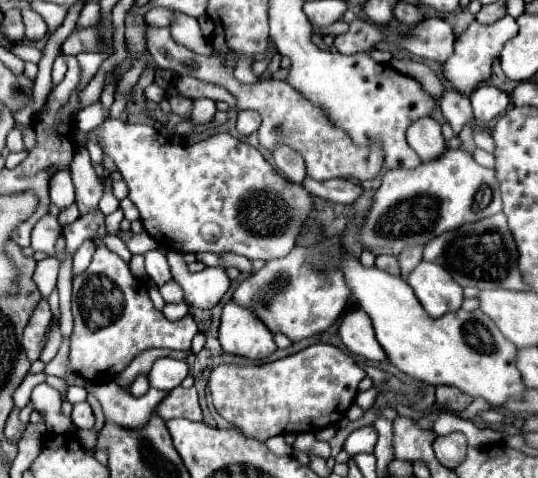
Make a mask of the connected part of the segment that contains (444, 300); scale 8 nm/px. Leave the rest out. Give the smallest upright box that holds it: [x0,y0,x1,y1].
[406,261,464,317]

